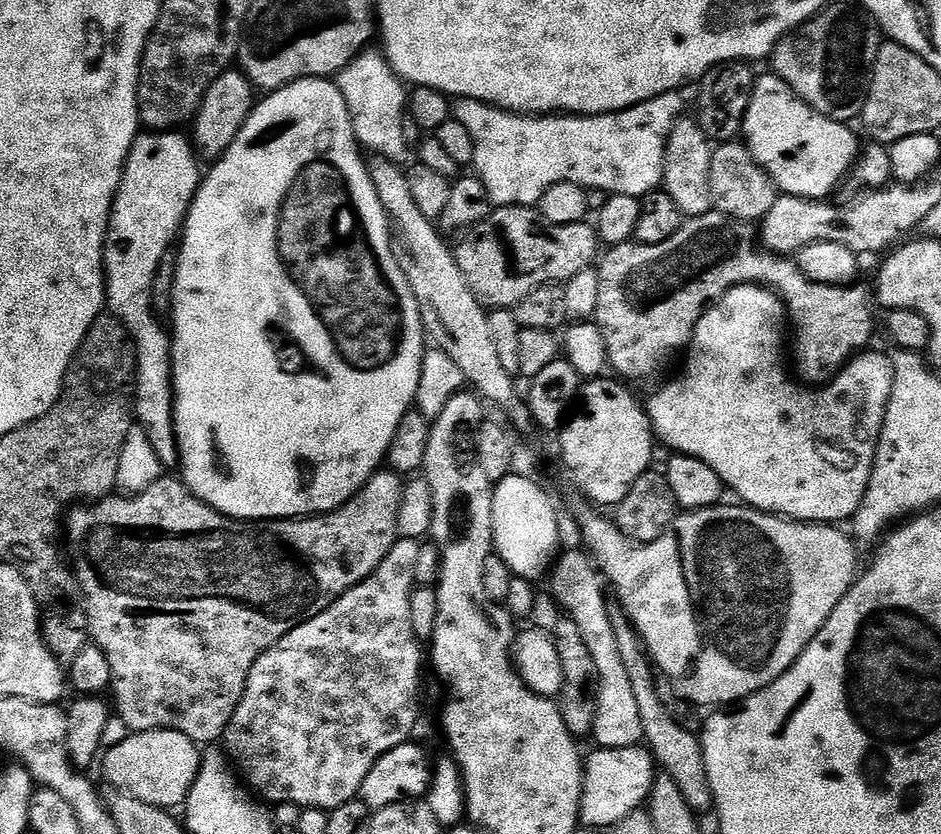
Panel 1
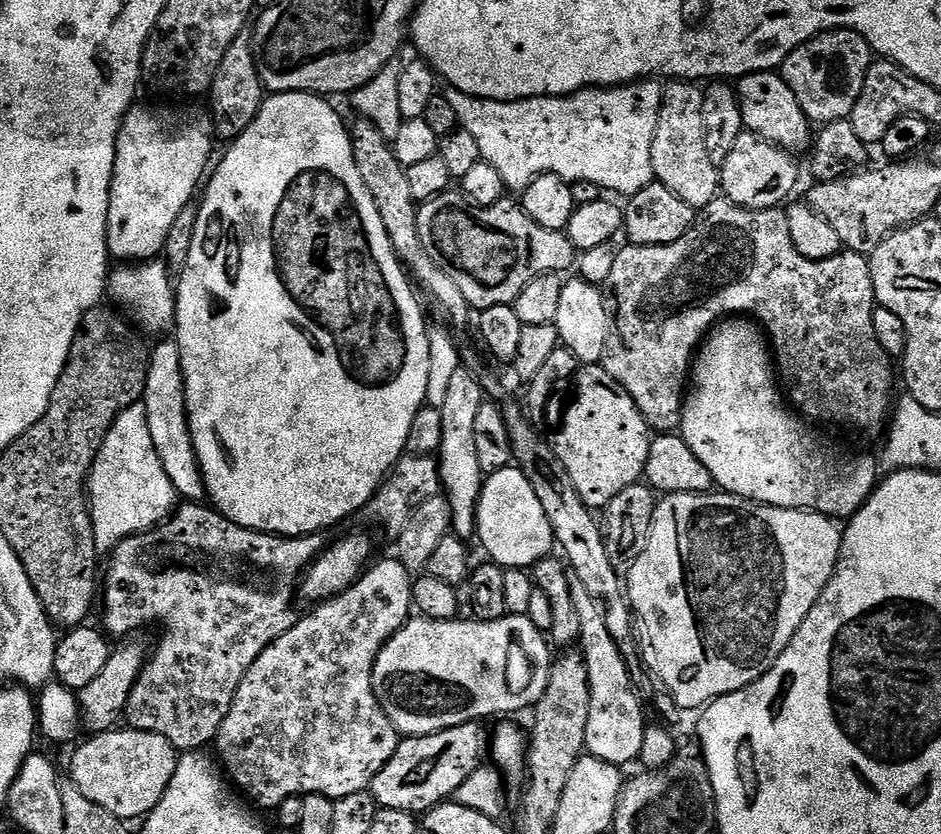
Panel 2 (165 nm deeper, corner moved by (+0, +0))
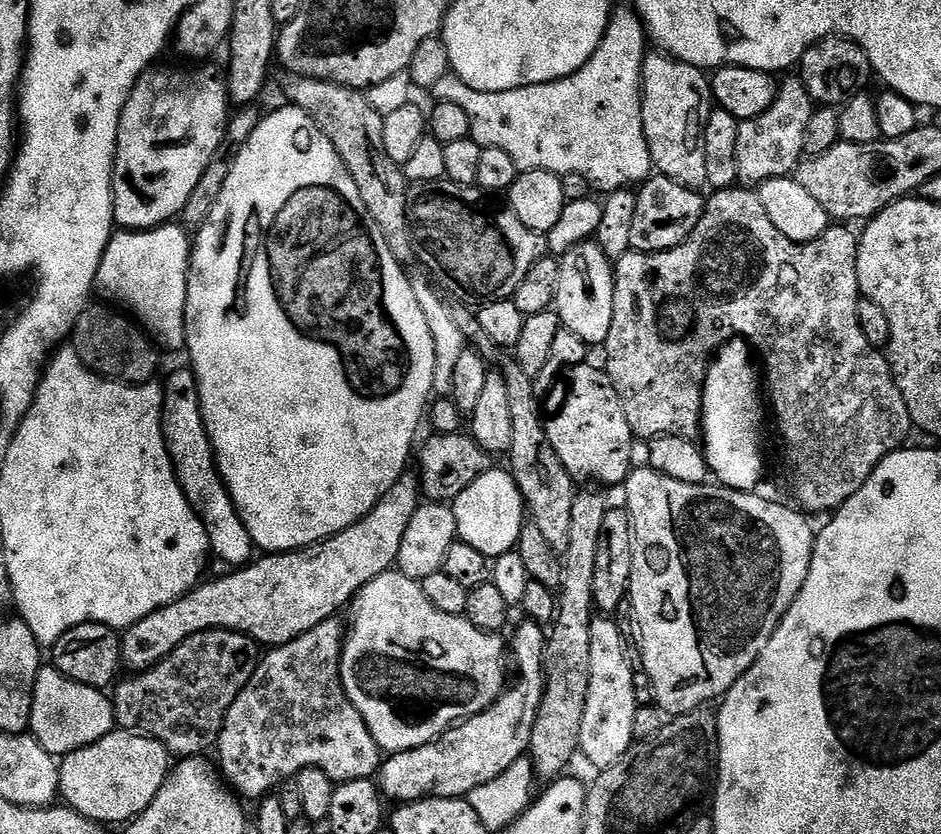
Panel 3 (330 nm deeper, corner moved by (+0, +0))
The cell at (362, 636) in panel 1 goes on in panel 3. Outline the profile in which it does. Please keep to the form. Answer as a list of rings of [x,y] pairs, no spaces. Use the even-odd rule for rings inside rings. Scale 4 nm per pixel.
[[[336,618],[327,620],[318,626],[314,626],[314,630],[310,630],[290,642],[273,647],[271,651],[269,651],[272,653],[270,653],[269,656],[267,653],[267,655],[261,659],[260,663],[256,665],[254,674],[250,678],[250,682],[242,690],[242,694],[238,694],[238,698],[234,698],[234,706],[230,706],[230,710],[226,714],[215,751],[217,753],[220,752],[220,760],[218,759],[219,771],[222,773],[225,781],[227,781],[245,801],[254,800],[254,802],[256,802],[261,798],[267,797],[273,790],[279,789],[280,785],[285,783],[289,778],[294,778],[298,773],[307,768],[322,770],[329,778],[337,782],[343,782],[345,780],[366,780],[375,777],[377,773],[379,773],[382,763],[382,749],[378,746],[378,742],[374,742],[374,734],[370,734],[370,730],[366,726],[362,714],[358,714],[358,710],[350,702],[348,695],[344,693],[344,687],[340,681],[340,656],[344,652],[346,628],[345,625],[340,625],[338,621],[339,619]]]

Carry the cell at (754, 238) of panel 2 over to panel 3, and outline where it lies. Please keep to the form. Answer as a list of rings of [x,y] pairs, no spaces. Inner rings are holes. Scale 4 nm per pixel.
[[[733,186],[713,191],[707,197],[704,213],[690,238],[676,248],[665,252],[633,252],[629,251],[621,260],[615,261],[614,271],[614,318],[610,326],[610,334],[602,345],[602,352],[608,359],[606,371],[614,390],[618,390],[618,398],[622,402],[622,410],[628,408],[626,418],[632,424],[632,433],[646,442],[658,437],[684,437],[687,440],[697,439],[702,432],[702,402],[704,401],[704,381],[708,365],[711,364],[716,351],[727,340],[737,338],[748,341],[758,353],[762,361],[762,372],[766,377],[766,396],[770,401],[770,412],[776,415],[776,428],[784,439],[784,460],[788,463],[788,480],[792,483],[792,492],[796,495],[795,503],[805,513],[828,512],[841,508],[844,503],[874,474],[874,470],[892,452],[905,447],[908,431],[914,425],[910,418],[910,410],[906,406],[906,398],[902,398],[896,380],[892,377],[892,368],[888,364],[887,355],[874,349],[866,342],[866,334],[862,334],[862,326],[858,322],[858,306],[861,302],[860,283],[858,282],[858,250],[860,241],[857,233],[851,232],[848,226],[830,226],[820,237],[809,244],[795,244],[770,222],[760,201],[759,191]]]

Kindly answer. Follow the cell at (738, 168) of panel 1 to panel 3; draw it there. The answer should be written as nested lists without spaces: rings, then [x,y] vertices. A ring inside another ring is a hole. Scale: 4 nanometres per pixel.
[[[788,74],[779,81],[774,102],[765,112],[740,121],[738,130],[738,181],[743,187],[759,189],[761,184],[783,176],[791,177],[805,159],[806,126],[814,111],[814,101],[799,75]]]

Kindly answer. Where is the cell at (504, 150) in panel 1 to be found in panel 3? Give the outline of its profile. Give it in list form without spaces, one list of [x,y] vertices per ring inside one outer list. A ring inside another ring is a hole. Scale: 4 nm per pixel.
[[[617,7],[598,50],[594,50],[586,66],[582,66],[573,76],[518,90],[479,92],[466,86],[462,78],[449,74],[430,89],[430,96],[433,96],[433,101],[454,102],[454,106],[460,107],[470,118],[470,139],[478,142],[481,148],[506,150],[506,154],[514,158],[521,172],[546,170],[559,177],[580,174],[589,181],[593,189],[601,188],[604,194],[628,190],[643,184],[654,172],[646,134],[642,130],[640,93],[642,66],[649,44],[644,22],[635,7]]]

